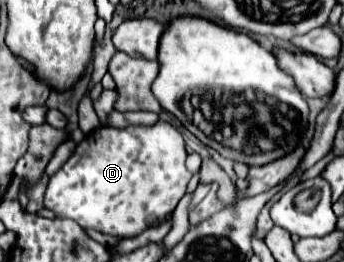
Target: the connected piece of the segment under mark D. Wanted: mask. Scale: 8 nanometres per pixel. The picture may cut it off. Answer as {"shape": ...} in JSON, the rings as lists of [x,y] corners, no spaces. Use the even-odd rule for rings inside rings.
{"shape":[[[163,120],[153,126],[101,126],[75,148],[63,168],[49,180],[45,192],[45,208],[53,210],[59,218],[75,220],[81,228],[93,228],[103,234],[115,234],[125,238],[137,236],[159,220],[163,220],[165,214],[173,212],[177,202],[183,198],[187,182],[191,180],[191,172],[185,166],[185,158],[187,152],[183,136]]]}

